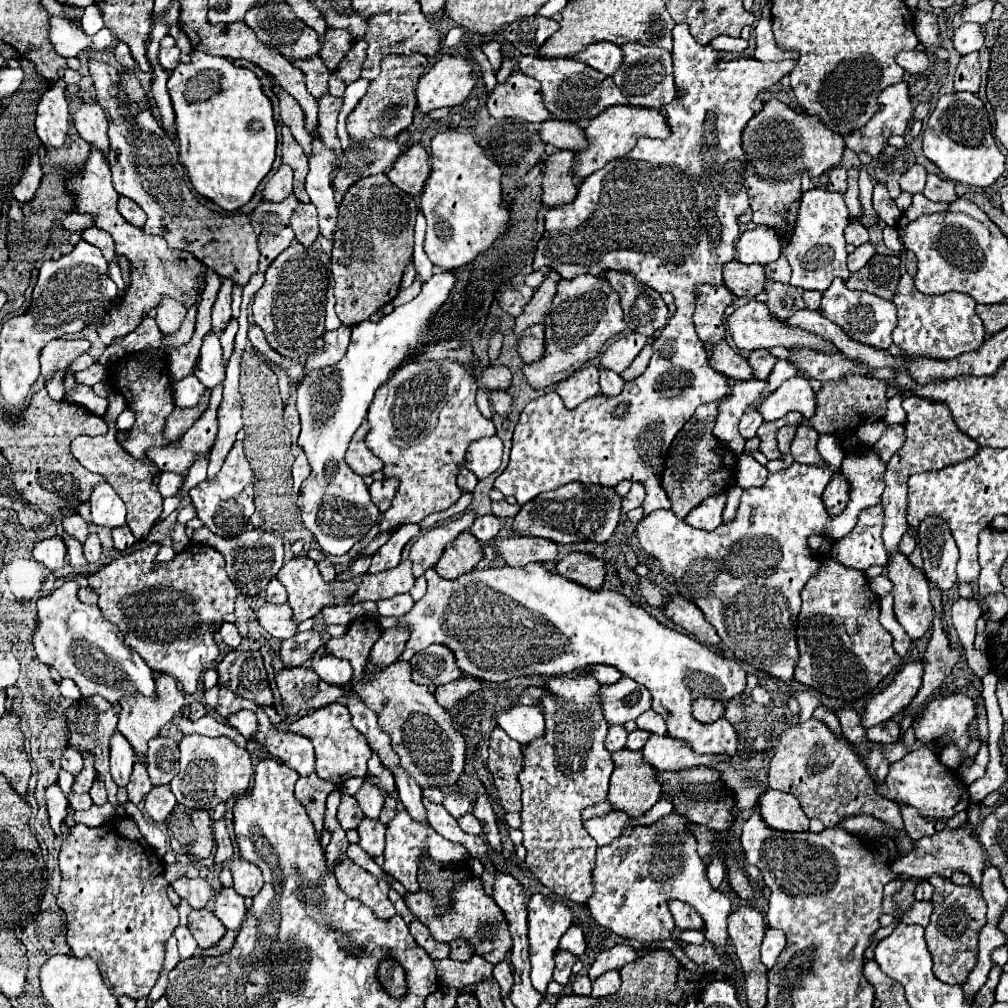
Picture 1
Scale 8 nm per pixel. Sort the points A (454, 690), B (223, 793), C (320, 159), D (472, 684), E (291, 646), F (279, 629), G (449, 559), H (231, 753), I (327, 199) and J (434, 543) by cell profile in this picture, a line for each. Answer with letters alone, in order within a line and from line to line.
A D
B H
C I
E
F
G
J

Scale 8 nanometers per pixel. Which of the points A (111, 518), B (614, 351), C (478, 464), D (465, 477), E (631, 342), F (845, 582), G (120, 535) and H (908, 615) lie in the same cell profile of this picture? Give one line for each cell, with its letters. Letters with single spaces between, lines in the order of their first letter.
A
B E
C
D
F
G
H

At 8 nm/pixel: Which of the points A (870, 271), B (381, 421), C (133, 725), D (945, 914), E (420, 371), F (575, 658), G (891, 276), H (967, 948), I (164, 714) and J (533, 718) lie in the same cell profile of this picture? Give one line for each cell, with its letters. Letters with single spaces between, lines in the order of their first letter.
A G
B E
C I
D H
F
J

